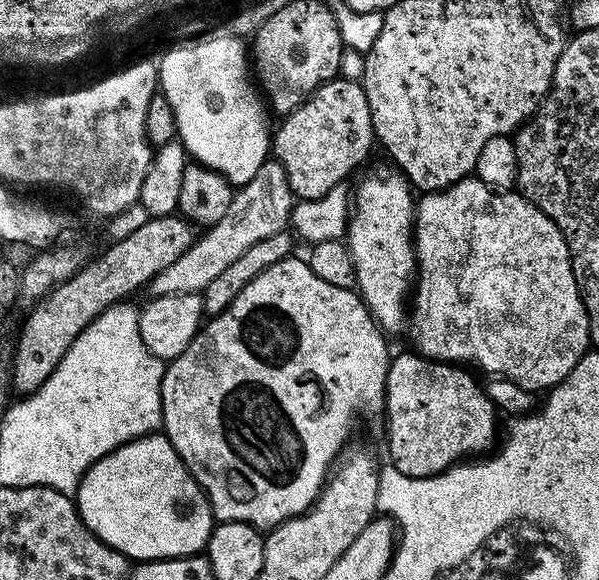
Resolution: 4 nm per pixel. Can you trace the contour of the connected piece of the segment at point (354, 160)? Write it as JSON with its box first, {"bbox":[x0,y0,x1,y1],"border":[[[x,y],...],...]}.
{"bbox":[271,76,375,200],"border":[[[344,76],[324,82],[310,98],[306,98],[303,105],[284,115],[280,122],[281,127],[278,130],[276,127],[271,138],[271,150],[276,161],[280,162],[285,169],[289,187],[292,188],[294,195],[301,200],[327,196],[327,192],[331,192],[331,188],[340,186],[346,181],[345,177],[356,166],[364,164],[369,149],[375,146],[371,108],[367,104],[365,88],[360,81],[353,79],[352,82],[351,79],[344,78]]]}

